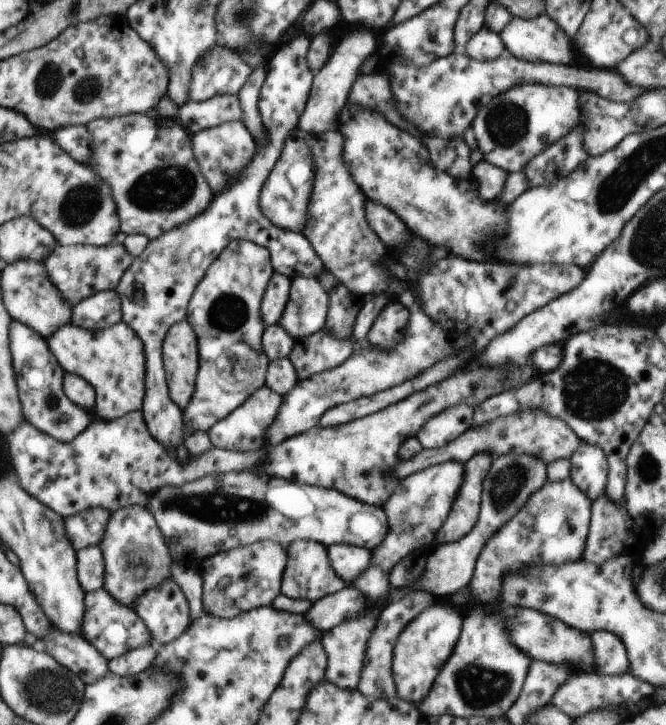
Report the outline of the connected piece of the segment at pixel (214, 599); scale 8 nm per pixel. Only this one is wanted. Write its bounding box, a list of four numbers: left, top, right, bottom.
[199,540,287,618]

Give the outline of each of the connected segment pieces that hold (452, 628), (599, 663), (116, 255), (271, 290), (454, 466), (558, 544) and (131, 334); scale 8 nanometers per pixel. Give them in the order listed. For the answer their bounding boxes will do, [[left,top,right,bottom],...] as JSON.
[[393,604,462,704],[592,632,630,675],[46,243,132,306],[260,273,291,325],[354,462,465,604],[470,478,591,604],[46,321,148,420]]

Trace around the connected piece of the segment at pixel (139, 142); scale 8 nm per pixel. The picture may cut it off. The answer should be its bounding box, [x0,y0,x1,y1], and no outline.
[86,113,214,240]

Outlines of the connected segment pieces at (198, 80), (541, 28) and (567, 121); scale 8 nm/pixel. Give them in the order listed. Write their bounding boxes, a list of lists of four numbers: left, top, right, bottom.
[[188,43,253,101],[499,14,572,64],[472,85,578,174]]

